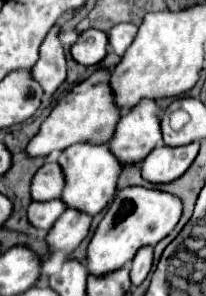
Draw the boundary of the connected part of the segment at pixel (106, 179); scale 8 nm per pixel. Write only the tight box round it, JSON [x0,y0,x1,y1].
[58,144,122,216]

